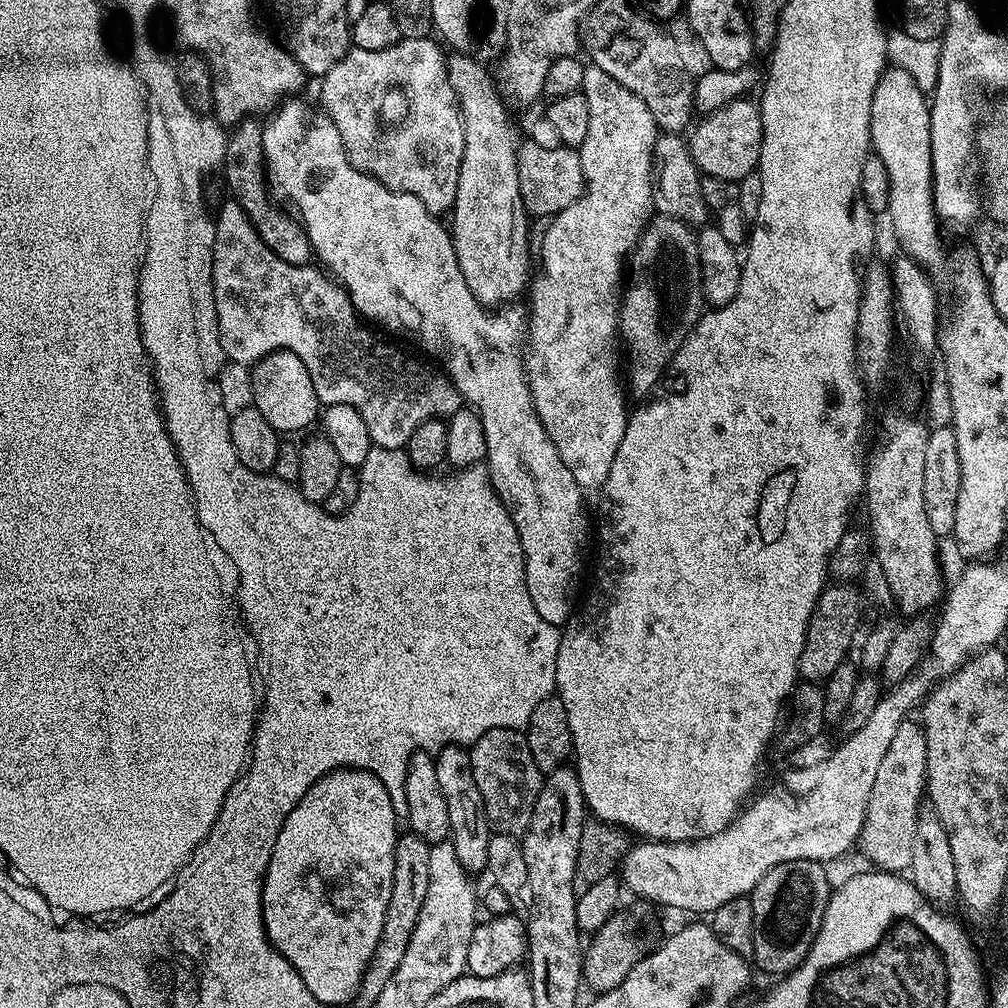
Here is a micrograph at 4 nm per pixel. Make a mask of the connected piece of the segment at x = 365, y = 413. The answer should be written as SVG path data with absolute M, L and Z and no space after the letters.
M233 198L226 199L224 205L220 208L220 213L215 213L216 222L216 241L214 242L214 254L212 255L212 281L214 282L214 310L216 311L216 325L218 326L218 334L222 342L222 350L228 360L234 362L242 362L249 366L254 366L263 356L268 356L272 352L287 350L298 354L298 358L302 358L302 366L306 366L306 370L310 373L310 382L314 382L314 390L318 394L321 405L341 404L342 406L354 406L354 410L358 410L358 414L362 414L362 420L366 422L366 428L370 430L370 438L373 445L377 448L399 448L403 449L407 445L410 434L414 434L414 430L418 430L418 426L422 426L422 422L433 418L450 418L462 406L460 391L454 387L451 380L443 371L431 368L431 363L423 364L416 356L407 356L400 348L395 348L392 344L387 344L384 340L379 340L373 329L360 328L362 325L362 317L356 311L356 307L352 305L352 299L348 297L348 292L342 284L337 284L335 279L327 271L321 270L315 263L306 265L290 265L284 262L270 247L266 246L262 238L259 237L258 230L252 225L250 218L244 212L239 202Z

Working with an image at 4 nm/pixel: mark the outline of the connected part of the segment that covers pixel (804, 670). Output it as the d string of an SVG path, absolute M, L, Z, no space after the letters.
M832 582L825 587L824 591L820 593L820 597L818 598L818 602L814 606L814 610L812 611L812 617L810 618L810 622L808 623L808 629L806 630L806 642L802 646L802 654L800 655L800 671L798 673L799 679L801 681L813 681L813 682L823 682L830 678L830 674L834 674L834 670L838 670L838 666L842 663L843 660L849 659L850 653L848 652L851 650L853 651L854 642L852 646L852 635L856 632L856 615L860 612L860 600L862 601L862 596L859 591L856 592L851 583L848 582Z

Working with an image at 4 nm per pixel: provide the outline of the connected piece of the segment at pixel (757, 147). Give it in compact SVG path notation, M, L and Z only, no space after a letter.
M736 99L722 105L720 109L707 113L702 119L704 121L691 129L692 136L687 137L688 149L703 175L738 182L746 178L746 174L757 171L764 131L760 105L755 99L750 99Z

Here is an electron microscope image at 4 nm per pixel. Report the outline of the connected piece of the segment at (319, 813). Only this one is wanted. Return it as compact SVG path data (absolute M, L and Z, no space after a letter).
M360 768L337 769L314 782L310 790L290 810L282 830L278 834L278 842L274 842L274 854L270 854L268 869L264 872L264 889L262 890L262 906L264 907L264 929L268 935L268 941L298 970L302 982L306 982L306 990L318 998L325 1006L332 1004L344 1004L355 997L360 983L364 977L364 971L368 969L368 963L374 958L374 950L378 946L378 938L382 938L382 924L386 922L386 906L390 902L390 890L394 878L394 846L398 835L398 817L394 814L394 806L390 802L390 794L386 786L372 772L363 772Z

